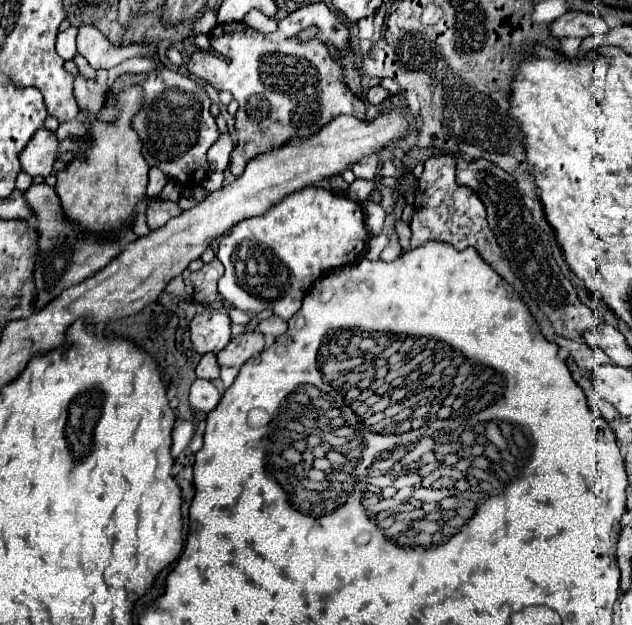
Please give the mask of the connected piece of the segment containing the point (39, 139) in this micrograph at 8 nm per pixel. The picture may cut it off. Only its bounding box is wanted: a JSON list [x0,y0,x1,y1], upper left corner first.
[20,129,58,175]

